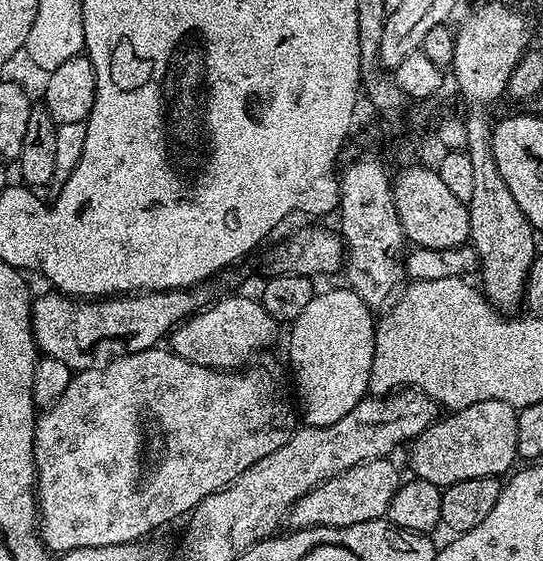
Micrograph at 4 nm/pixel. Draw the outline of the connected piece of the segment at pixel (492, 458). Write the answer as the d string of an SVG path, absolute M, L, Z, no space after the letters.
M496 399L444 414L429 424L410 444L410 474L440 489L457 481L472 480L473 477L502 476L501 473L517 459L517 415L516 408Z

